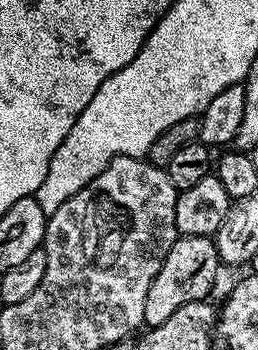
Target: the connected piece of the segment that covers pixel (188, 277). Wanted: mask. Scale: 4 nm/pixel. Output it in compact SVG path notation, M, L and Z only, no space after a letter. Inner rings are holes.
M176 236L169 255L165 255L165 263L161 263L161 271L149 283L149 295L145 295L145 315L143 325L150 327L165 323L177 307L185 307L185 303L204 300L207 292L215 285L215 276L221 270L219 252L211 237Z

